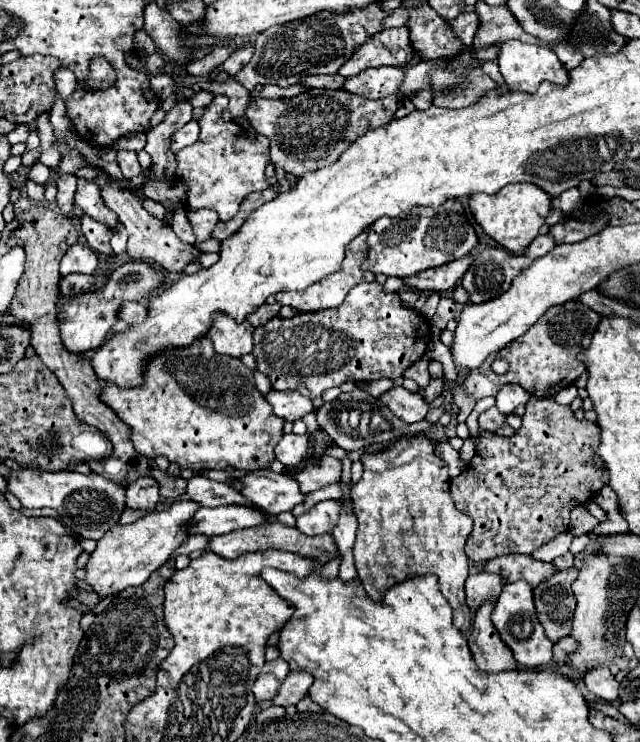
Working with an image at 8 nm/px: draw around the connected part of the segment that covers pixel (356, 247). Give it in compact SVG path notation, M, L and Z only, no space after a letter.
M365 230L363 234L359 234L355 240L351 240L347 244L345 262L343 262L343 268L339 272L333 272L331 276L327 276L327 280L319 280L319 284L311 284L311 288L305 288L303 292L279 292L279 294L275 294L277 302L281 302L285 306L291 306L291 308L295 308L299 312L317 312L317 310L323 310L323 308L339 306L353 286L357 286L361 282L373 282L375 274L373 272L365 272L361 268L365 256L367 256L367 232L369 230Z

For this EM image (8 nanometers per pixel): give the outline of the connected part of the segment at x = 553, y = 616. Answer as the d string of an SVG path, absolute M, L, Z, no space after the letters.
M567 568L543 580L533 588L533 602L537 618L545 628L545 636L557 642L571 632L571 618L575 612L575 596L571 584L577 580L577 568Z

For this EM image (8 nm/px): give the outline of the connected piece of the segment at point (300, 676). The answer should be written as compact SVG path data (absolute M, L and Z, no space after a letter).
M299 670L299 672L291 672L283 686L279 688L277 696L273 698L273 704L277 706L289 706L289 704L297 704L309 690L309 686L313 684L313 676Z

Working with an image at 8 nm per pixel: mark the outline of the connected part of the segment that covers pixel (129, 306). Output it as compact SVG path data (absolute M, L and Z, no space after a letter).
M127 302L127 304L123 304L119 318L125 320L127 324L139 324L147 318L147 308L141 306L139 302Z

